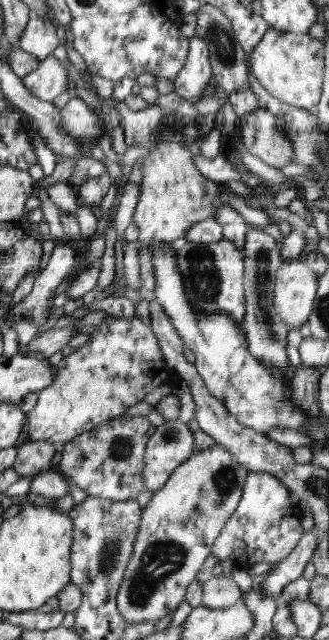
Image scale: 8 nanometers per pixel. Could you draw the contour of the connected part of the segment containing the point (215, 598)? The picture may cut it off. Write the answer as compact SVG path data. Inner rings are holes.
M213 576L202 584L201 604L213 610L229 608L241 597L241 589L232 576Z

